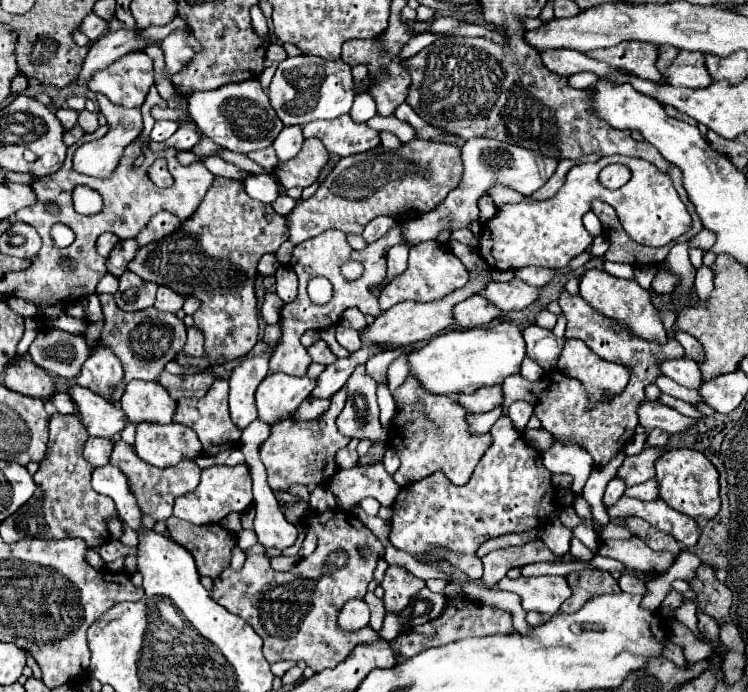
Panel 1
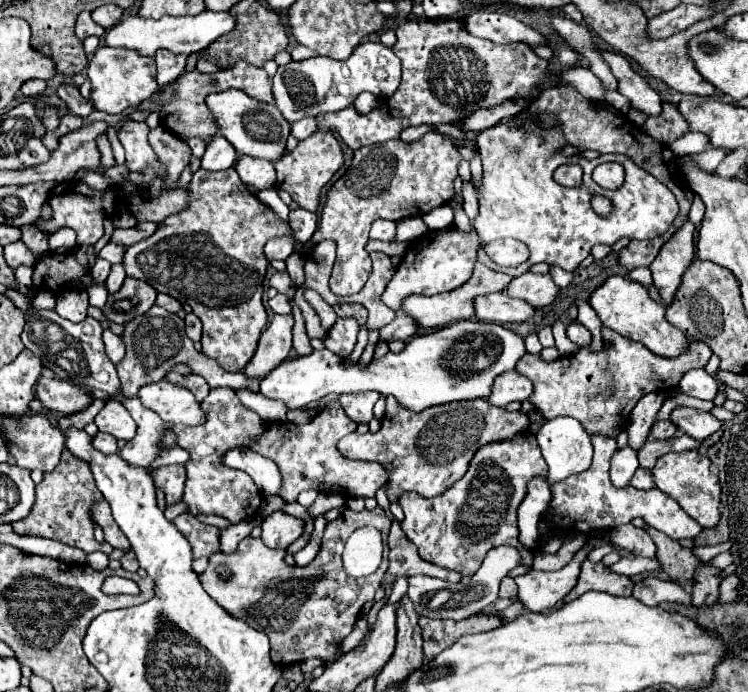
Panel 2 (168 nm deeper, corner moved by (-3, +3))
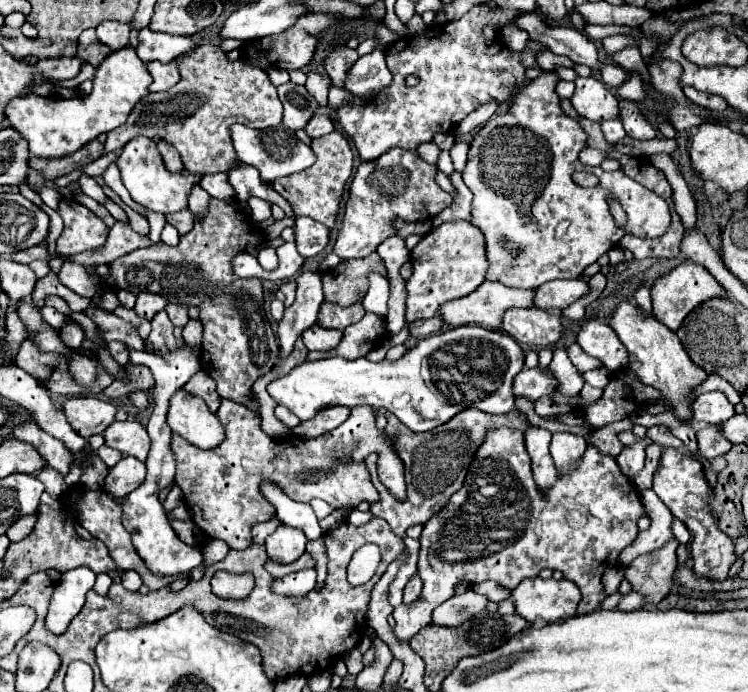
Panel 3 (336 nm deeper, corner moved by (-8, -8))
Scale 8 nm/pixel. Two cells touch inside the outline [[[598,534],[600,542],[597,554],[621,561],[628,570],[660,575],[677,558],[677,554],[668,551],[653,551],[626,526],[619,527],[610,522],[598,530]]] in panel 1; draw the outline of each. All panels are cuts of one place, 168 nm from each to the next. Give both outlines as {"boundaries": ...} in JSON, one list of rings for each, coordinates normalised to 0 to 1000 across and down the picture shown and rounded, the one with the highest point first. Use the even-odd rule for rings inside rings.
{"boundaries":[[[[817,754],[799,766],[801,780],[809,782],[816,779],[838,780],[848,777],[848,770],[838,766],[837,760],[820,759]]],[[[848,775],[838,780],[816,779],[801,783],[798,801],[834,814],[840,824],[882,831],[902,814],[905,801],[873,796],[858,779]]]]}

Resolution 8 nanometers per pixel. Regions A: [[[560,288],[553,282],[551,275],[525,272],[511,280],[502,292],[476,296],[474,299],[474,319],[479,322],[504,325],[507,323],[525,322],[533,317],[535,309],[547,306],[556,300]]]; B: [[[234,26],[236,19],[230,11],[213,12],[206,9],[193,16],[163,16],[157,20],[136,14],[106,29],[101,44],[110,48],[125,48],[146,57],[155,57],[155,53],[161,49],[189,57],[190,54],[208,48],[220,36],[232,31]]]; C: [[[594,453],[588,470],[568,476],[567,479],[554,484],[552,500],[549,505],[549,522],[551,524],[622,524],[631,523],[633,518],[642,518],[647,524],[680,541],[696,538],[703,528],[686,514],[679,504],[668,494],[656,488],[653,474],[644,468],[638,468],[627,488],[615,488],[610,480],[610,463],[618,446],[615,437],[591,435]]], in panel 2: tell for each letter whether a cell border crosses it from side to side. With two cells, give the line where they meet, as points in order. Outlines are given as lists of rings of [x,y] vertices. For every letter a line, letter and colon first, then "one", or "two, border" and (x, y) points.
A: two, border (503, 293), (526, 301), (534, 309)
B: one
C: two, border (629, 485), (645, 490), (655, 487)

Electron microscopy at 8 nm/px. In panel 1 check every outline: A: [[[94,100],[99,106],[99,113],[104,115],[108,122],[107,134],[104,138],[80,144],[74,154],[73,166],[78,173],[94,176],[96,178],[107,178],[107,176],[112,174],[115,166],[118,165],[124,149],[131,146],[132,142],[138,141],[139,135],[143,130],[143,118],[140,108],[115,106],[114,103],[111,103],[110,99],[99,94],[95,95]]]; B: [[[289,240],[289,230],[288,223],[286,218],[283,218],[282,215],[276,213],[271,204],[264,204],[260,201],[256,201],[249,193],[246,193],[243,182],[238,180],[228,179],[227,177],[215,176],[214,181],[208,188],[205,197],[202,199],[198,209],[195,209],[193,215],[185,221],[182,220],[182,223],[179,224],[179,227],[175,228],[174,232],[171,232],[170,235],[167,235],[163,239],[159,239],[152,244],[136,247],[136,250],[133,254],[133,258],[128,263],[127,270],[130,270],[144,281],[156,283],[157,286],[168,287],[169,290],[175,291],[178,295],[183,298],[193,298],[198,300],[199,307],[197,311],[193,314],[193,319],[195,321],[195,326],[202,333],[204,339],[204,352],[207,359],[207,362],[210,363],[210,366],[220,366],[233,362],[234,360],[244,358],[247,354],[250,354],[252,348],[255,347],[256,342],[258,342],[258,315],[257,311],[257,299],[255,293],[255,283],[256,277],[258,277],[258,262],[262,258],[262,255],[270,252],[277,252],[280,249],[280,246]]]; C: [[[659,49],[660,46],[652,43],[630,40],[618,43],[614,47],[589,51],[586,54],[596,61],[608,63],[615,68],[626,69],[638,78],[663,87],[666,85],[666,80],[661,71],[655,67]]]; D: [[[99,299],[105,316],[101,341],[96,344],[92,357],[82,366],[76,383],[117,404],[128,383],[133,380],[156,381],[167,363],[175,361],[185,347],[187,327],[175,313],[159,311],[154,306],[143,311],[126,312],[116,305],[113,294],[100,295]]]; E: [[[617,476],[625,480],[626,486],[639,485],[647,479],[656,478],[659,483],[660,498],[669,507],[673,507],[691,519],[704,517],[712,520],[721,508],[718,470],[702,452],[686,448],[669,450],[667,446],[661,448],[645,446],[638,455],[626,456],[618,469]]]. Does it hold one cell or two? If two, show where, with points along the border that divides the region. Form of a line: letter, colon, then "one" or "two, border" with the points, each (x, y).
A: one
B: one
C: one
D: two, border (100, 342), (106, 344), (118, 357), (123, 370), (123, 376), (110, 392), (109, 399)
E: two, border (668, 449), (654, 462), (655, 477)

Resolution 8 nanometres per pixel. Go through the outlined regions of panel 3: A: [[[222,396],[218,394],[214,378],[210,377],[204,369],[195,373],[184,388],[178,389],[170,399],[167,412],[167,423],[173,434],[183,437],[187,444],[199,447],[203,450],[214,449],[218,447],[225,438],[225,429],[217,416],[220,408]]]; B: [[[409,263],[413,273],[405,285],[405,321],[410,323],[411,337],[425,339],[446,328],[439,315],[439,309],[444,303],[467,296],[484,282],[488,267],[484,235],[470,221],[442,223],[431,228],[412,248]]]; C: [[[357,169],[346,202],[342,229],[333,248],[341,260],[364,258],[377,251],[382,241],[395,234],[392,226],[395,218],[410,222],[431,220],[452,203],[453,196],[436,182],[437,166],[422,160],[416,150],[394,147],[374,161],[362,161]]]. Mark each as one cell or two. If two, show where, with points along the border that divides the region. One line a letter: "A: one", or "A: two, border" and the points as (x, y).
A: two, border (183, 389), (200, 397), (209, 410), (216, 414)
B: two, border (438, 314), (416, 319), (411, 324)
C: one

